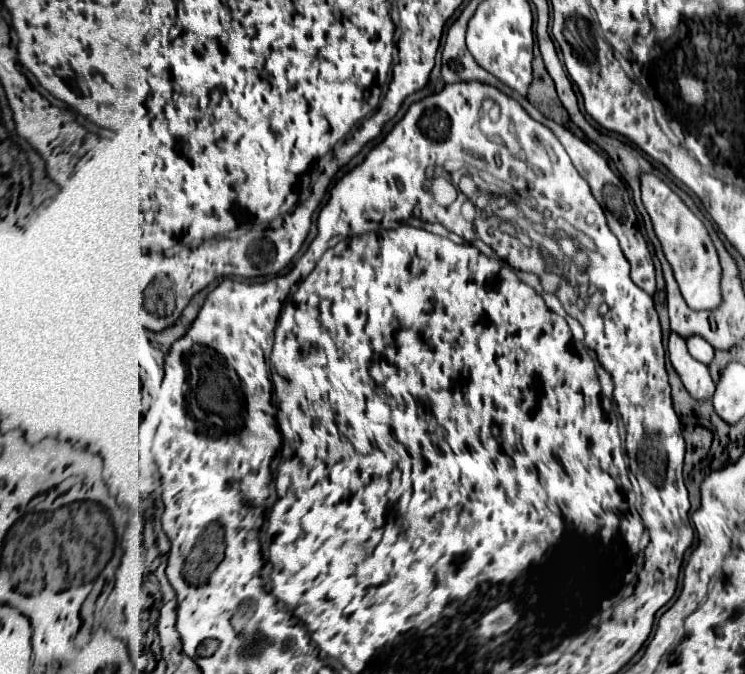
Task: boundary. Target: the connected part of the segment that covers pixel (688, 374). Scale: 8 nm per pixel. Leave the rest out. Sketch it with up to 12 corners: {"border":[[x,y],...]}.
{"border":[[669,336],[669,358],[695,400],[711,400],[709,368],[687,340]]}

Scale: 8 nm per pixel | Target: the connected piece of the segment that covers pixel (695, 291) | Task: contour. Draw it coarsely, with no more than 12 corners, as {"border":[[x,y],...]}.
{"border":[[641,174],[643,204],[693,310],[723,302],[705,224],[663,180]]}

